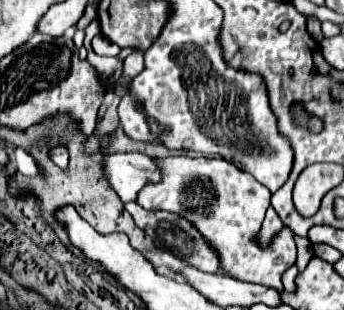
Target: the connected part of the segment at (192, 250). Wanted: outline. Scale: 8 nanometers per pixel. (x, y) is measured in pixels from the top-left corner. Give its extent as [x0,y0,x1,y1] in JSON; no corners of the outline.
[125,202,219,272]

